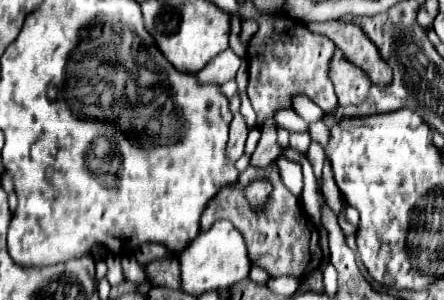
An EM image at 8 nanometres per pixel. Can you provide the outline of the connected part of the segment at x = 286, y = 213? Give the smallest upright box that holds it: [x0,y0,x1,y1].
[202,166,322,276]

